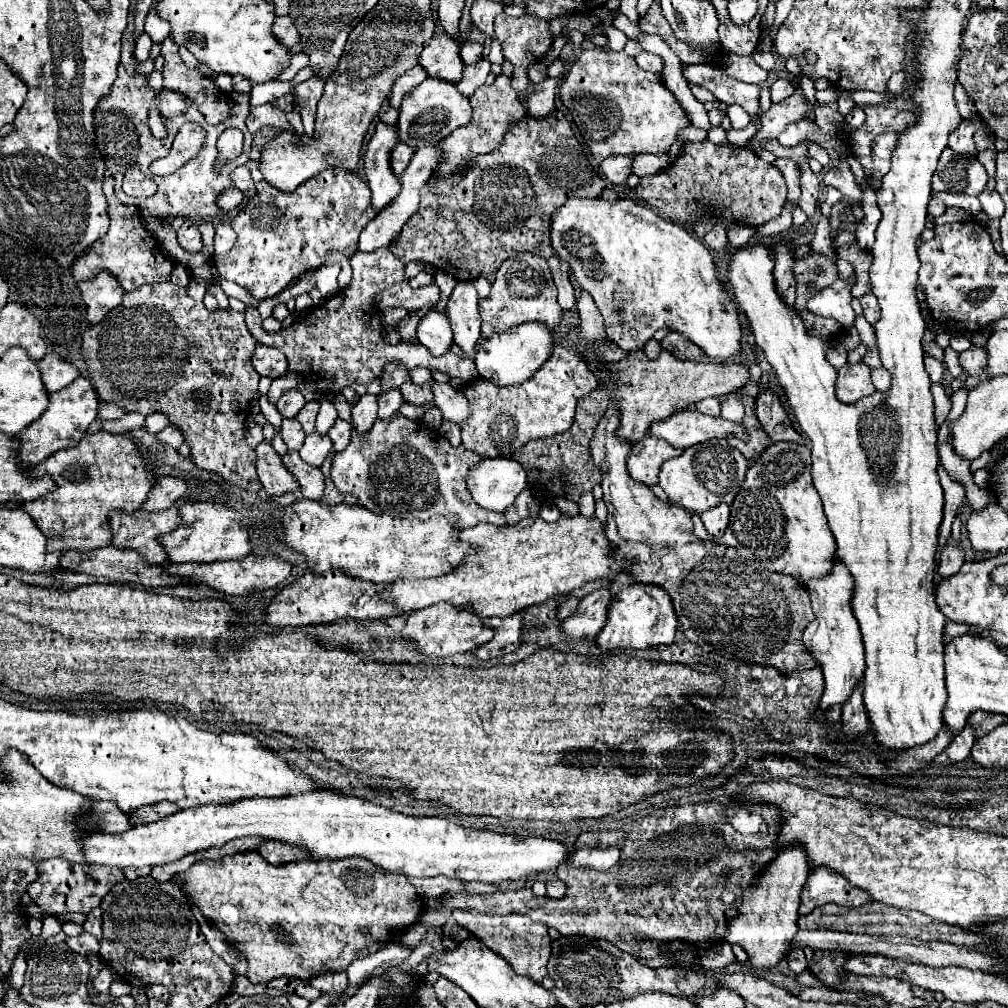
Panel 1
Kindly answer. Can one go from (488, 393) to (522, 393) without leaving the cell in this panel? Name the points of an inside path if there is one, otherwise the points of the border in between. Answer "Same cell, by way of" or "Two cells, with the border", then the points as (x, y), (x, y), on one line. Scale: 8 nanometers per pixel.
Same cell, by way of (504, 404), (521, 397)

